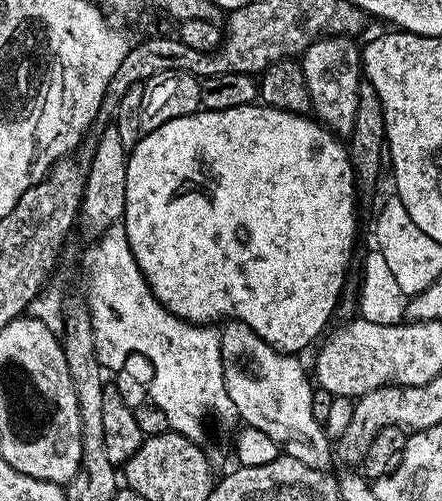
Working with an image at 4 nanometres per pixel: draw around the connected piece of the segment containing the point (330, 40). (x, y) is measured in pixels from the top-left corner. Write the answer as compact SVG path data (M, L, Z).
M327 35L323 39L316 39L299 59L303 77L307 77L307 89L311 93L312 114L338 137L352 135L355 129L355 109L359 109L359 85L363 82L363 68L361 47L353 43L356 42L348 35Z

